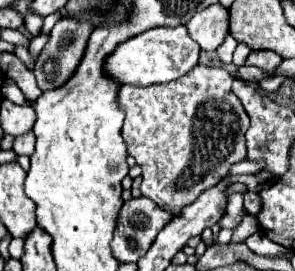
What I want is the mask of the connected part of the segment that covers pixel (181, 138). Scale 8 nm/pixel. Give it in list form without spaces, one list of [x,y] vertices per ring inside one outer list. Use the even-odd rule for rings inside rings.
[[[196,65],[188,75],[180,77],[180,81],[172,81],[168,85],[122,85],[118,93],[118,103],[126,113],[122,137],[128,147],[128,155],[136,159],[142,169],[142,195],[152,199],[162,209],[172,215],[180,215],[186,205],[196,201],[196,197],[222,181],[234,163],[246,159],[246,131],[250,127],[250,119],[240,105],[238,97],[232,93],[232,75],[222,67],[202,67]]]

